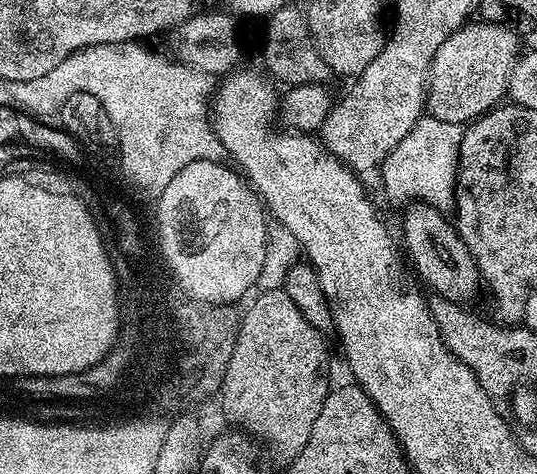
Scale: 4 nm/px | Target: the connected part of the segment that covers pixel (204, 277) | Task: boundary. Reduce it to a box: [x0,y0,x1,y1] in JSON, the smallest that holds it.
[161,161,269,307]

